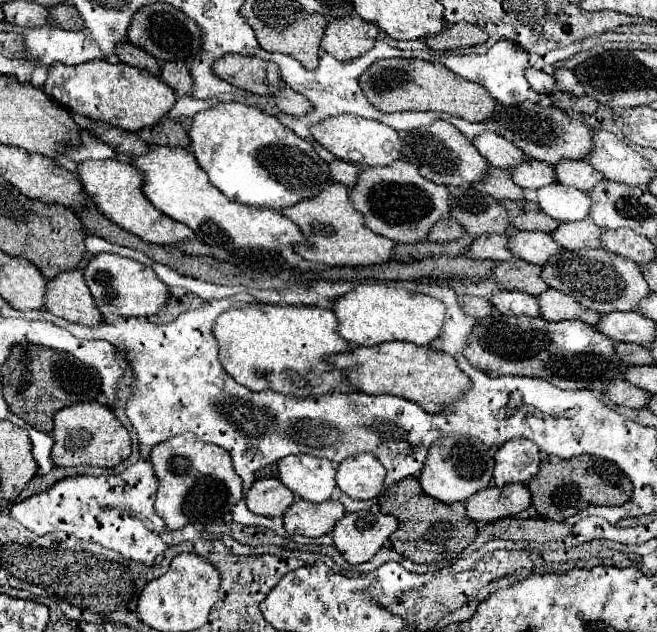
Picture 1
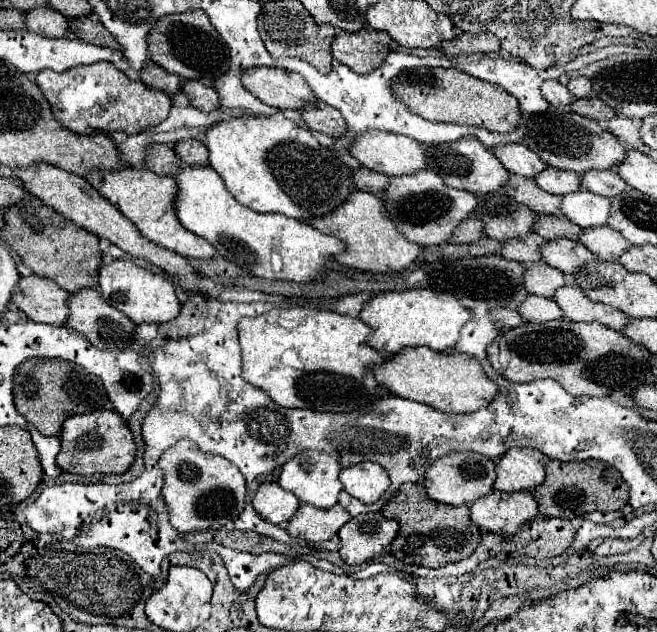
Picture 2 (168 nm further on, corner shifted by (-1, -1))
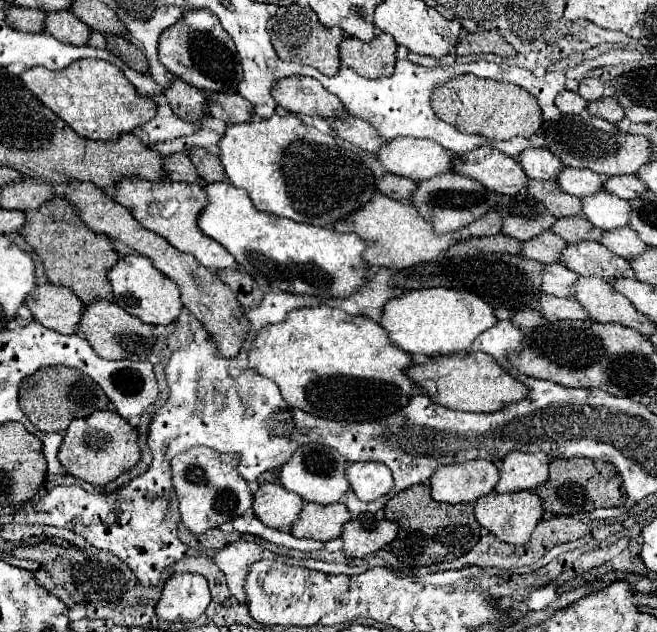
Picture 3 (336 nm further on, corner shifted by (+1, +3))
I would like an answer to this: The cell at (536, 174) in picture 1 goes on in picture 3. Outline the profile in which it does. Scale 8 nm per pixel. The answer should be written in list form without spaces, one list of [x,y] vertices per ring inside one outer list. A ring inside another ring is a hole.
[[[563,168],[555,180],[563,192],[581,198],[583,194],[599,192],[603,188],[605,176],[601,176],[593,170],[585,170],[585,168]]]

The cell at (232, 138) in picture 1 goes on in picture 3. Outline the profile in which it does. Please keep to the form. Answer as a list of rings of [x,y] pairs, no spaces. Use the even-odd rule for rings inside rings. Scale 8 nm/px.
[[[295,114],[285,118],[271,116],[265,120],[253,118],[243,124],[229,124],[219,140],[219,160],[225,168],[227,180],[233,186],[243,188],[259,210],[291,218],[295,222],[331,226],[345,214],[361,208],[375,192],[375,178],[355,152],[337,146],[331,134],[323,134],[317,128],[303,124]]]

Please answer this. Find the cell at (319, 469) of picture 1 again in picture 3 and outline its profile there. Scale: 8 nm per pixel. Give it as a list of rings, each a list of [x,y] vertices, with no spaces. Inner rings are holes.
[[[305,444],[297,448],[293,456],[281,466],[281,484],[307,502],[333,504],[339,502],[349,488],[349,482],[345,480],[345,468],[347,460],[337,450],[323,444]]]

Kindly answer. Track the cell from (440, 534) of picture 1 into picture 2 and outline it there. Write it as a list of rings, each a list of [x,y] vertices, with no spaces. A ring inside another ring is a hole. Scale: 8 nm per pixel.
[[[403,484],[401,490],[383,506],[385,518],[395,518],[399,522],[399,534],[391,542],[391,552],[403,564],[419,564],[427,568],[439,568],[447,562],[459,562],[467,558],[479,544],[479,528],[469,518],[467,506],[449,506],[431,500],[423,484]]]

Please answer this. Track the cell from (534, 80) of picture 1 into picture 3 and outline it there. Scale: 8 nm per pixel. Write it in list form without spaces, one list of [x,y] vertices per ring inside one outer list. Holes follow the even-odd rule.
[[[561,90],[555,98],[555,106],[563,112],[563,114],[581,114],[587,106],[587,102],[577,94],[577,92],[569,92],[569,90]]]

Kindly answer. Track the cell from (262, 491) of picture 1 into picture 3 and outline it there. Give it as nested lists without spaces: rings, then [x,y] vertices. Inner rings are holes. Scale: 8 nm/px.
[[[267,482],[253,496],[253,510],[257,518],[271,528],[291,526],[303,508],[303,498],[285,490],[281,484]]]

